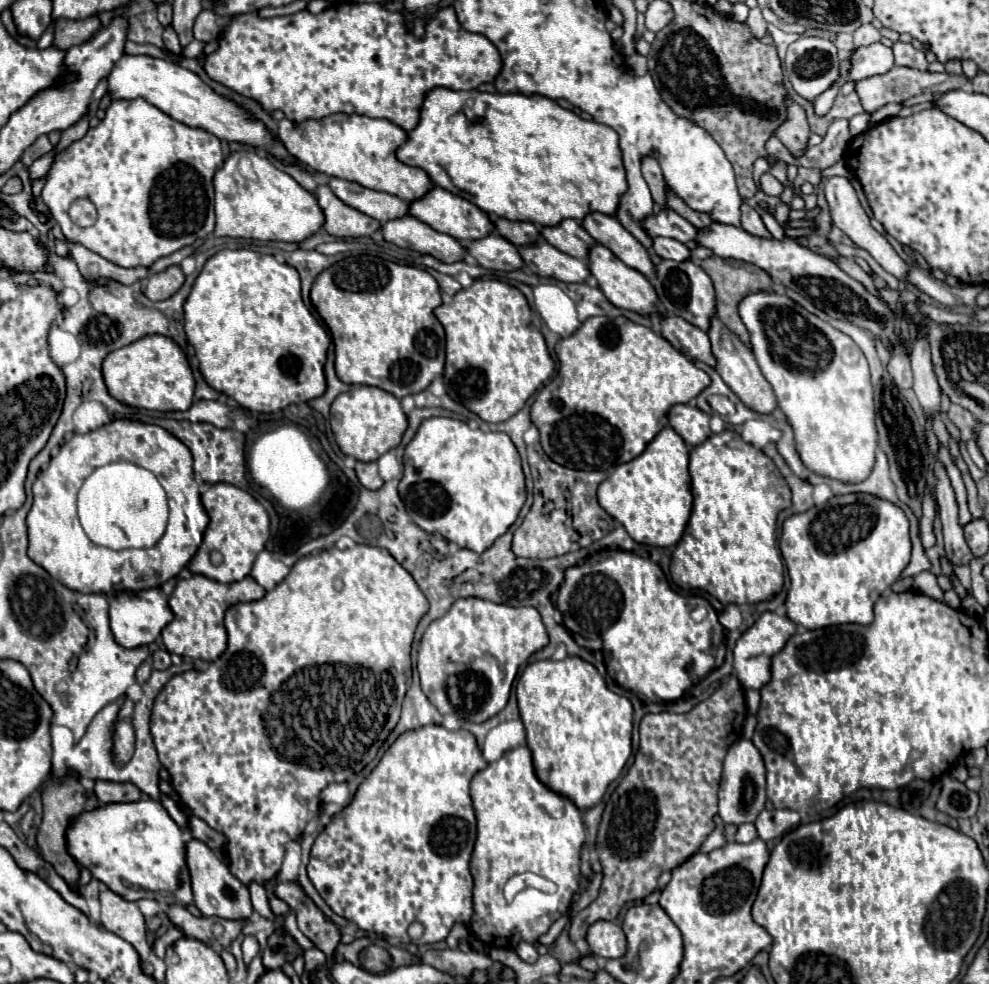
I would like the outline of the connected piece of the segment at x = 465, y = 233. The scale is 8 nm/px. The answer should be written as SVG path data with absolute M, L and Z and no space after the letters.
M434 187L426 197L418 199L418 201L412 201L410 203L410 215L428 223L432 229L436 229L440 233L452 235L454 239L458 239L462 243L488 237L494 231L494 223L492 223L488 213L484 213L480 207L466 201L464 197L458 197L458 195L454 195L454 193L450 193L442 187Z

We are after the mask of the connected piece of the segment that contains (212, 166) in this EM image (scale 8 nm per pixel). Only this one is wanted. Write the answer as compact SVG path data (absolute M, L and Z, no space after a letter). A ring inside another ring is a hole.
M116 99L106 109L106 117L98 127L88 129L82 139L56 155L42 189L42 201L48 213L38 213L38 217L46 221L50 215L60 225L68 243L80 243L120 267L150 267L156 259L172 255L214 231L212 177L222 163L224 155L214 135L174 121L144 99ZM82 197L90 199L98 211L96 223L86 229L74 225L68 217L70 203Z

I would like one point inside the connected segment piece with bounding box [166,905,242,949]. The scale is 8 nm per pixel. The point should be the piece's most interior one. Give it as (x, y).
(213, 930)

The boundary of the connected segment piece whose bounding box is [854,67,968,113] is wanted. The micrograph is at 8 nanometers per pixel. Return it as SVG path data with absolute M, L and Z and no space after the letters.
M892 67L884 75L874 75L874 77L856 81L854 91L858 93L858 99L864 107L864 111L872 113L886 103L902 103L902 101L906 101L914 95L920 95L920 93L940 95L940 93L946 93L946 91L952 91L952 89L962 89L966 85L968 85L968 79L964 75L952 75L952 73L946 73L946 71L942 71L942 73L918 71L918 69L912 69L912 67Z

